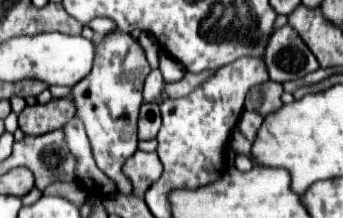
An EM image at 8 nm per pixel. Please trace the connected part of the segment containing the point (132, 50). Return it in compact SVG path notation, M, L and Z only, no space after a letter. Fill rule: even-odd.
M121 31L105 37L105 47L97 47L95 51L97 63L93 65L93 71L81 79L81 83L73 85L69 97L75 101L77 115L85 123L97 167L113 179L119 193L133 195L133 183L123 173L123 165L137 151L137 117L143 103L143 81L151 67L141 45Z

